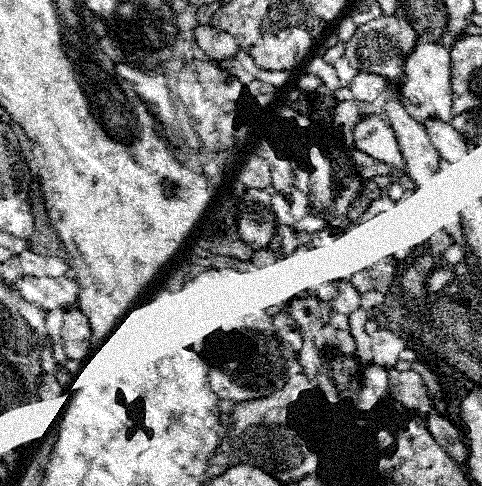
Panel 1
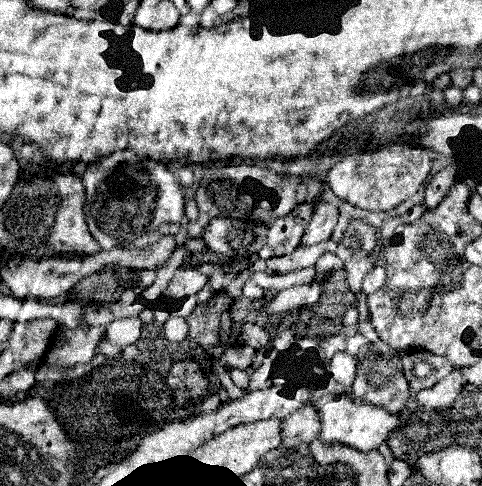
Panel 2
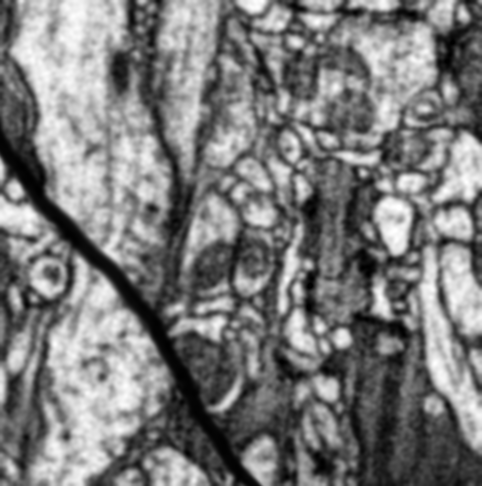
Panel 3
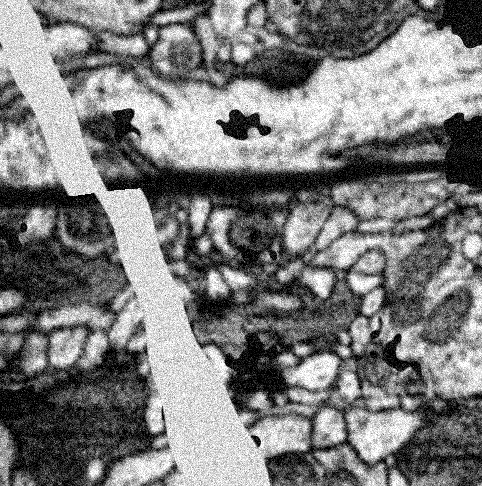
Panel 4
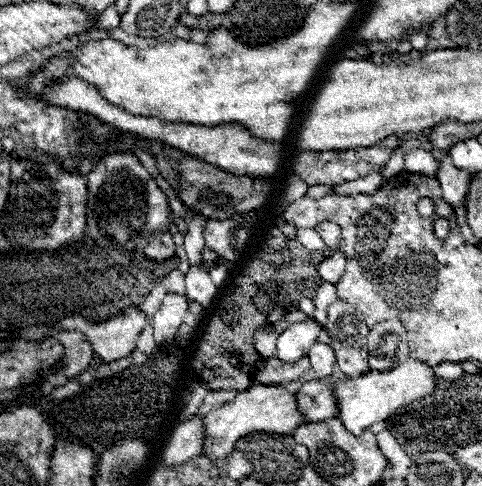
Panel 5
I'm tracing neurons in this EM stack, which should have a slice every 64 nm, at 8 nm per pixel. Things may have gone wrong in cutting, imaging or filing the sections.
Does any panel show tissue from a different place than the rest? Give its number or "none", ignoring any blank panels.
none

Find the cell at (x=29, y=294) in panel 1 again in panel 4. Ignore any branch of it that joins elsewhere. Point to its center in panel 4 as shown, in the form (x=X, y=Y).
(x=228, y=14)

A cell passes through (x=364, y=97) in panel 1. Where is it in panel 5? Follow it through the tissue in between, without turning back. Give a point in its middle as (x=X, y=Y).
(x=322, y=358)

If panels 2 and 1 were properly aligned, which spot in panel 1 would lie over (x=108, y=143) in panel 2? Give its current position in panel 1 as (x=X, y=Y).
(x=191, y=380)

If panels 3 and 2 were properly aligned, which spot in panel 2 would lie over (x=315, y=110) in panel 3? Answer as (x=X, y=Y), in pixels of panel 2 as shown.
(x=398, y=263)

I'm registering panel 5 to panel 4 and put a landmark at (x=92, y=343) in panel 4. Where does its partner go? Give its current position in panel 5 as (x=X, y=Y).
(x=137, y=337)

